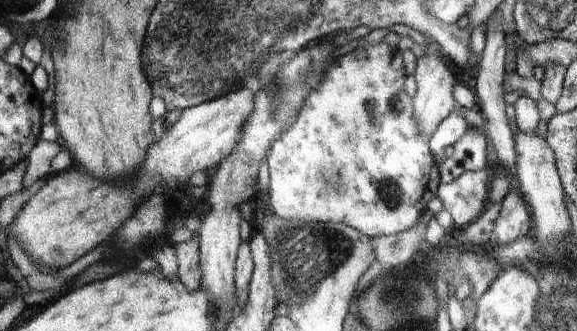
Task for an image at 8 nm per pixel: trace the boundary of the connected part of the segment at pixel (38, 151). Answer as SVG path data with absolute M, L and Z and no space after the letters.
M41 140L37 147L32 151L30 167L26 180L24 181L25 188L29 188L36 181L51 177L56 172L54 171L54 159L60 155L64 145L62 141L48 142Z

